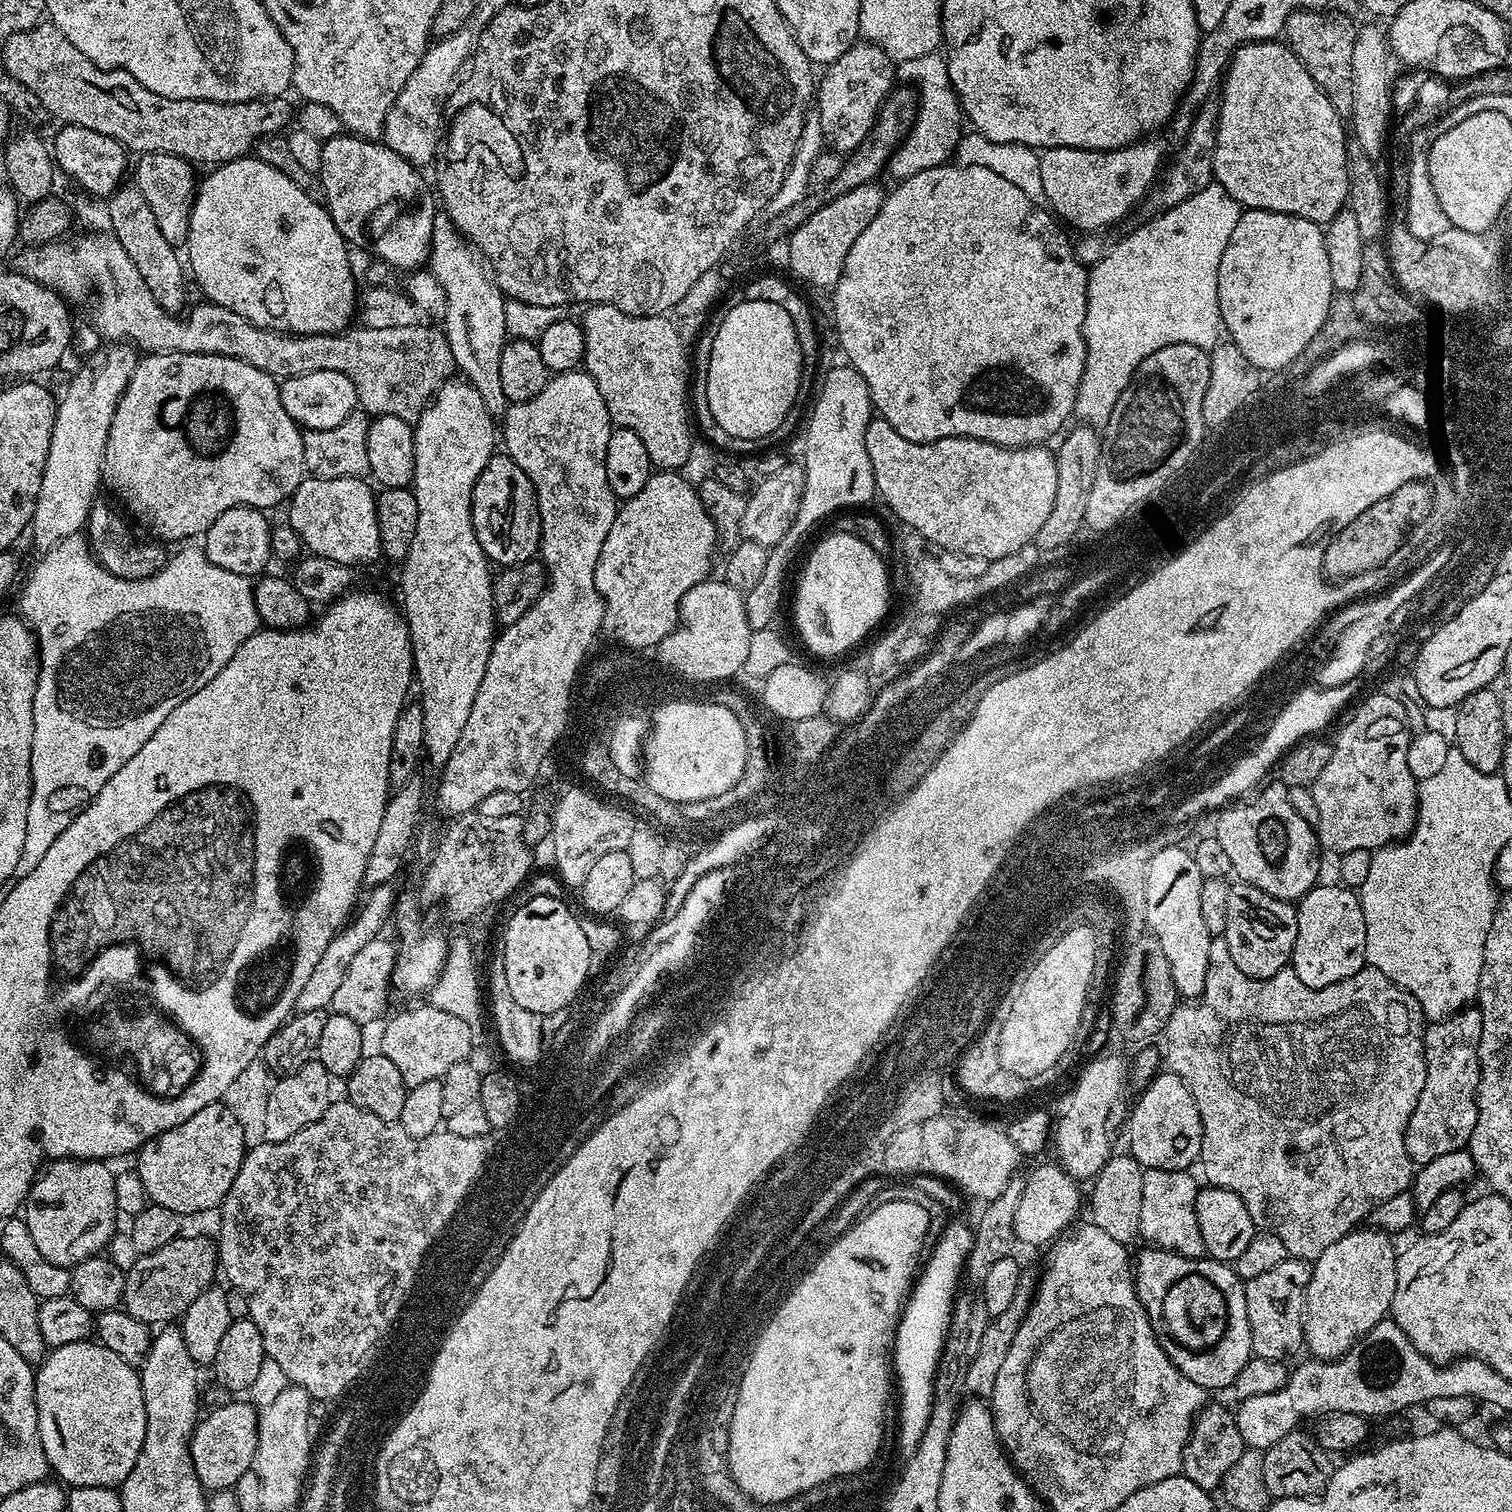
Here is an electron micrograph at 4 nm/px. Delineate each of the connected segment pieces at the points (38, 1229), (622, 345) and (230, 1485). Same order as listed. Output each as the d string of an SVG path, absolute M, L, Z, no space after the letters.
M53 1160L32 1181L28 1198L22 1205L22 1219L26 1222L26 1230L30 1230L30 1238L34 1238L34 1246L38 1246L48 1261L71 1269L73 1264L101 1255L109 1241L117 1235L118 1213L114 1202L116 1172L108 1168L111 1167L103 1160Z
M594 304L582 319L586 350L583 371L589 372L602 390L602 398L613 425L629 428L642 438L646 454L656 470L678 470L692 458L694 420L690 415L690 348L684 345L680 332L663 316L631 316L614 306Z
M243 1399L233 1400L236 1400L233 1404L224 1404L214 1409L208 1417L205 1415L197 1423L192 1441L188 1444L194 1462L194 1474L209 1493L235 1489L238 1478L249 1472L255 1462L259 1436L257 1409L251 1403L243 1404L240 1401Z

